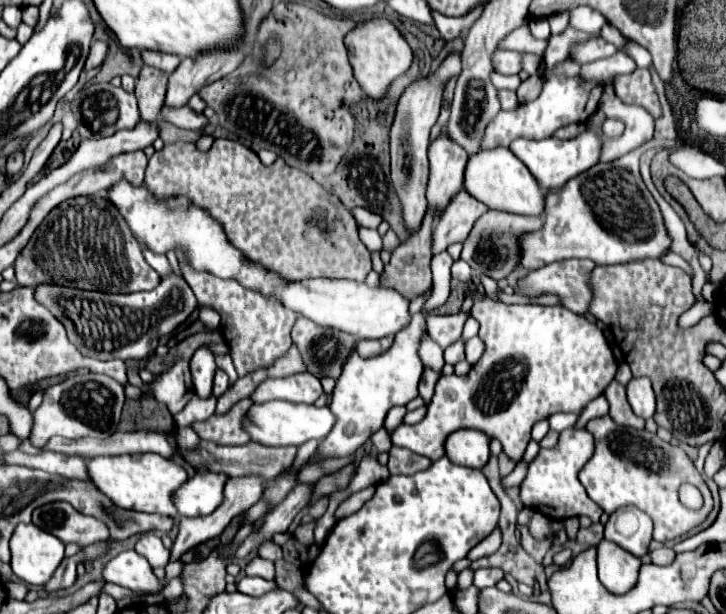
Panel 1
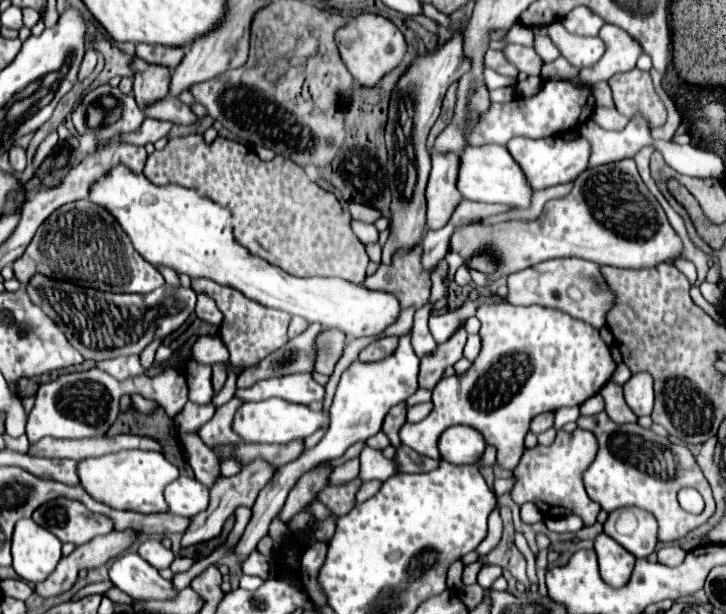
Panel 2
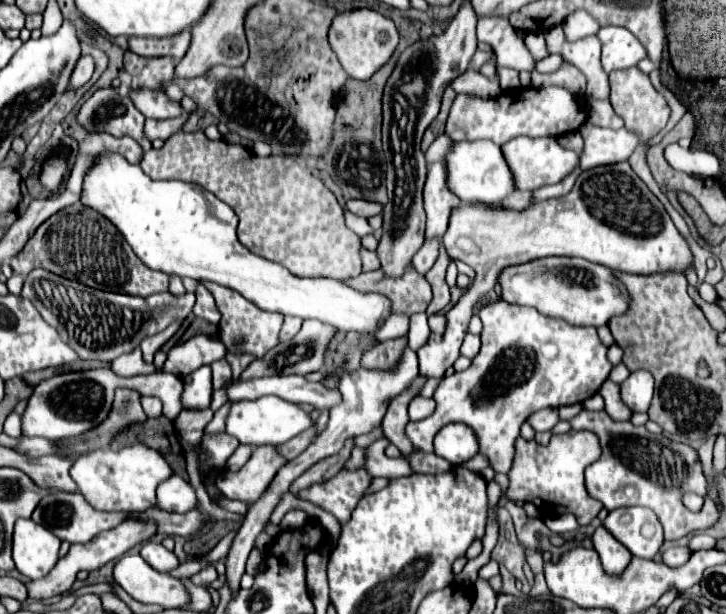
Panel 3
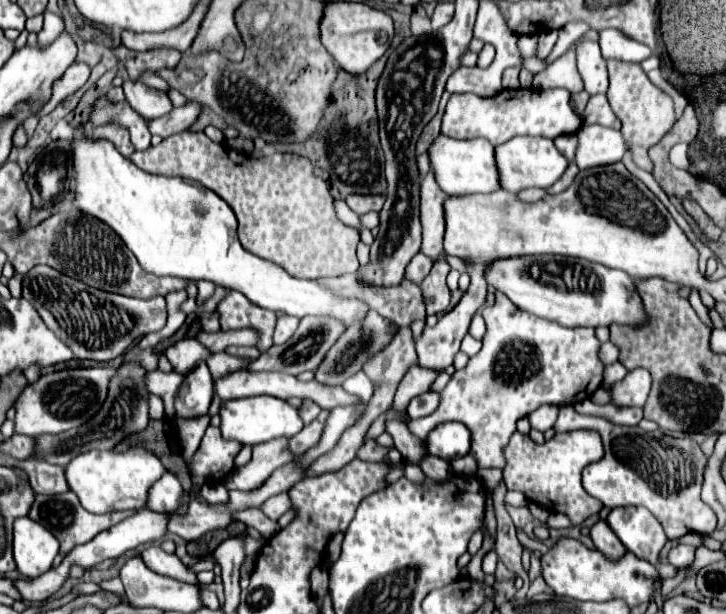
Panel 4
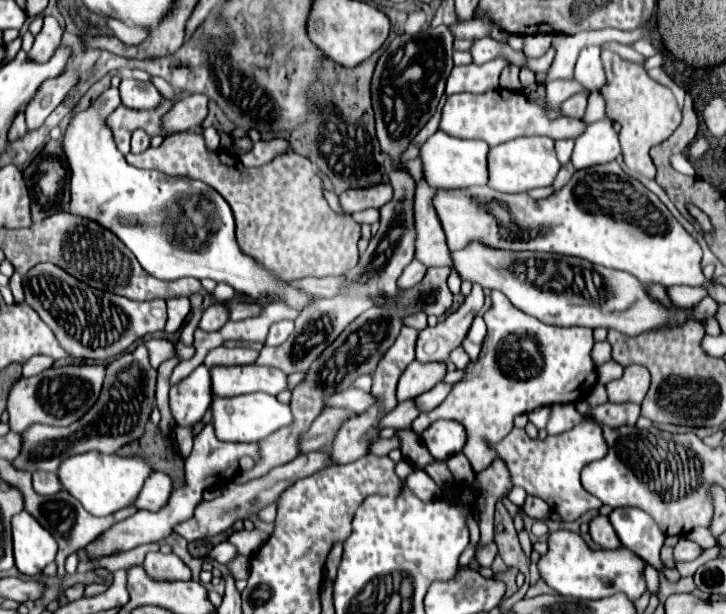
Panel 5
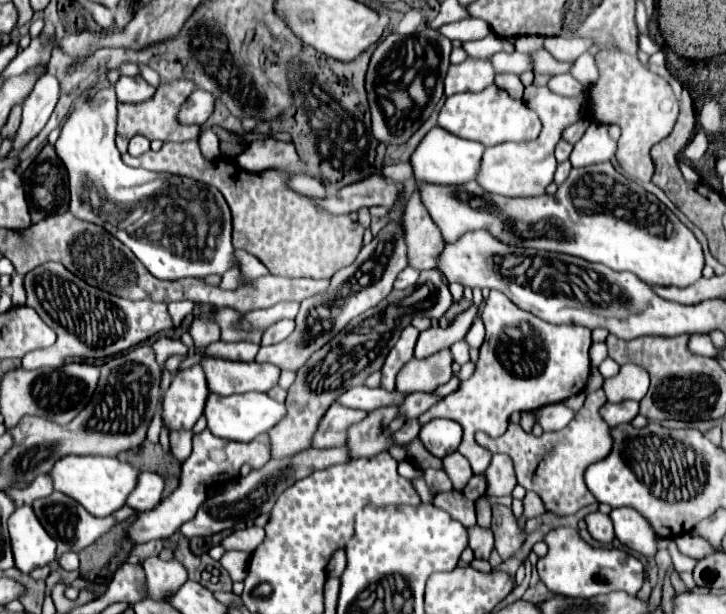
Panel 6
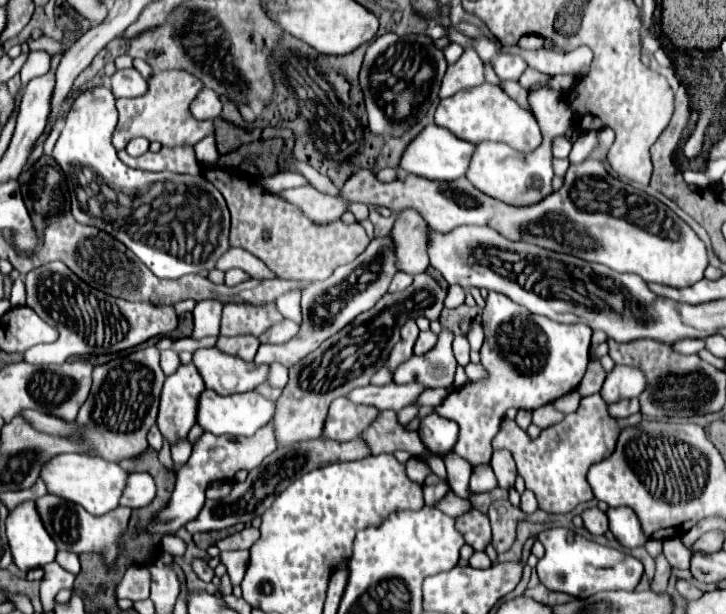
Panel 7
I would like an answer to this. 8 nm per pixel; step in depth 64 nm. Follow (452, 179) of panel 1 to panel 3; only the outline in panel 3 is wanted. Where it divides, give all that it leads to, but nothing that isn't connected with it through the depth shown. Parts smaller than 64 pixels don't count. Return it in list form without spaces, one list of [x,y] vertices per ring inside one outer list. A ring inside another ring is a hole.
[[[436,162],[432,168],[428,168],[423,201],[426,213],[426,240],[442,238],[448,228],[452,208],[460,204],[460,198],[454,196],[446,186],[446,168],[442,162]]]

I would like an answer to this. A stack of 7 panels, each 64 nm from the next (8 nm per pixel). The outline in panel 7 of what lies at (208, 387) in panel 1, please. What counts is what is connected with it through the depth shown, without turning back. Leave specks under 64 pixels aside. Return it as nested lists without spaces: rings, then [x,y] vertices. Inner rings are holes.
[[[192,364],[180,366],[174,374],[166,376],[160,398],[158,430],[168,440],[168,444],[184,440],[190,428],[196,424],[198,396],[202,390],[204,380]]]

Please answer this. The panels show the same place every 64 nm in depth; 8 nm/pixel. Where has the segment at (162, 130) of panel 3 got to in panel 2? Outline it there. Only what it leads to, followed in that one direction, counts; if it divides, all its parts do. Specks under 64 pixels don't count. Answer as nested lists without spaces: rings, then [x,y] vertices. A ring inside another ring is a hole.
[[[146,118],[146,120],[142,122],[142,126],[140,126],[136,132],[124,134],[124,136],[120,136],[120,138],[116,138],[116,140],[128,142],[128,144],[138,144],[138,146],[144,146],[144,144],[148,144],[148,142],[154,144],[156,140],[166,138],[172,126],[174,126],[172,122],[160,122],[160,120]]]

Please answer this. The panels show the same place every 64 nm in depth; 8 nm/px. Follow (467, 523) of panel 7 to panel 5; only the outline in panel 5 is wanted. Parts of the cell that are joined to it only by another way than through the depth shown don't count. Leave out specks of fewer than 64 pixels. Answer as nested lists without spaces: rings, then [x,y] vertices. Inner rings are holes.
[[[490,542],[486,546],[476,546],[476,560],[480,566],[492,566],[492,560],[496,556],[496,544]]]

